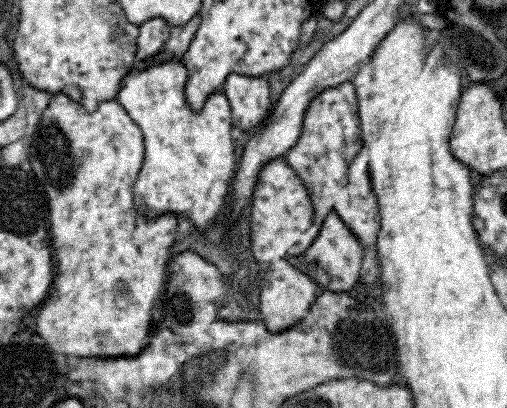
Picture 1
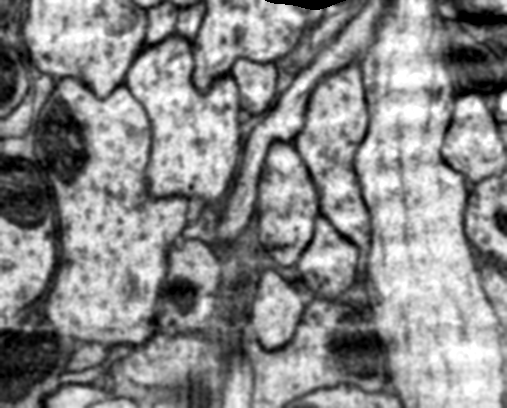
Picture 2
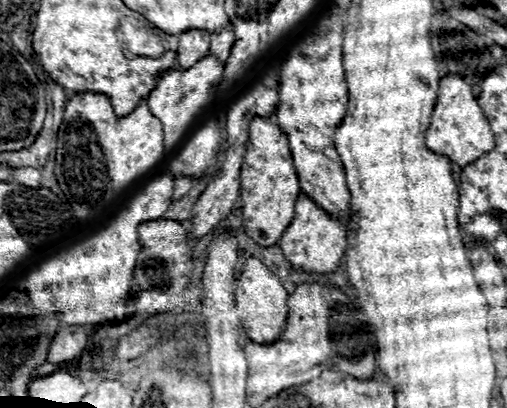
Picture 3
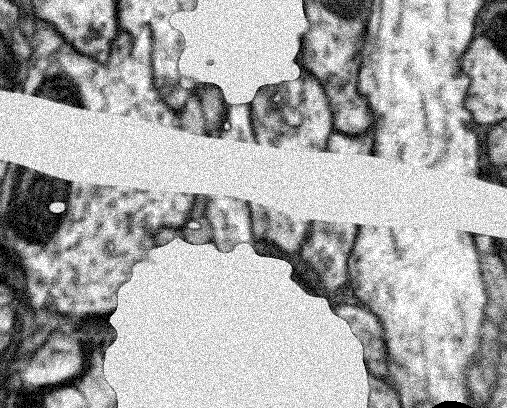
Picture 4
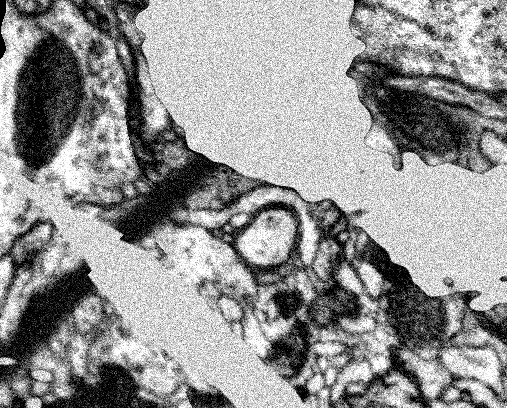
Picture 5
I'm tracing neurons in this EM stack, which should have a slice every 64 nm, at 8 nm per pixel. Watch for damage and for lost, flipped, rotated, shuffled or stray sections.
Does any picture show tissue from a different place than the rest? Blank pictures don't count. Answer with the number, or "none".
5

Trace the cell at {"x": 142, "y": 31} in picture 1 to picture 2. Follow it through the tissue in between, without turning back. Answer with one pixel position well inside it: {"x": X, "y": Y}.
{"x": 162, "y": 18}

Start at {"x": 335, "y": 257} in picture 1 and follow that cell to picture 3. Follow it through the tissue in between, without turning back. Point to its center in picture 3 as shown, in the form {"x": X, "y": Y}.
{"x": 316, "y": 239}

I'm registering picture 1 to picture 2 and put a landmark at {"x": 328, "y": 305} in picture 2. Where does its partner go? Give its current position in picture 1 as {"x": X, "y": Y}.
{"x": 337, "y": 293}

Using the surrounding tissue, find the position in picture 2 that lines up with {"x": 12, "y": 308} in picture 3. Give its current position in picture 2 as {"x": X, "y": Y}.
{"x": 30, "y": 326}

